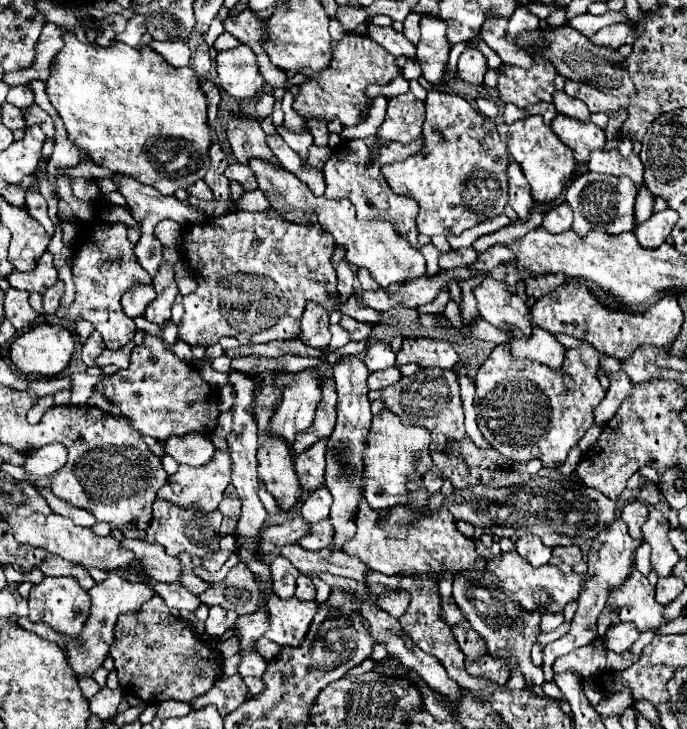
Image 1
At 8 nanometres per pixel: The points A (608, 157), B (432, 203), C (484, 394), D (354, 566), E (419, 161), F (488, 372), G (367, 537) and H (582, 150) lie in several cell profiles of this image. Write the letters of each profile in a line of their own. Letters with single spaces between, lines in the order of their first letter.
A
B E
C F
D
G
H

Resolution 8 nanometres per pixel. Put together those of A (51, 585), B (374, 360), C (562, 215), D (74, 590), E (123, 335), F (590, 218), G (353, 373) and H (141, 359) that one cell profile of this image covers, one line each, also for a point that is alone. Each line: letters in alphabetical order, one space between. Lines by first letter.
A D
B
C
E
F
G
H

